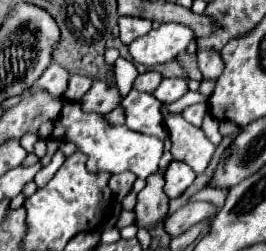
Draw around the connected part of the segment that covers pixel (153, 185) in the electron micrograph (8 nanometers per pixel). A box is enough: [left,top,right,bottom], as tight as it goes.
[134,173,168,227]

